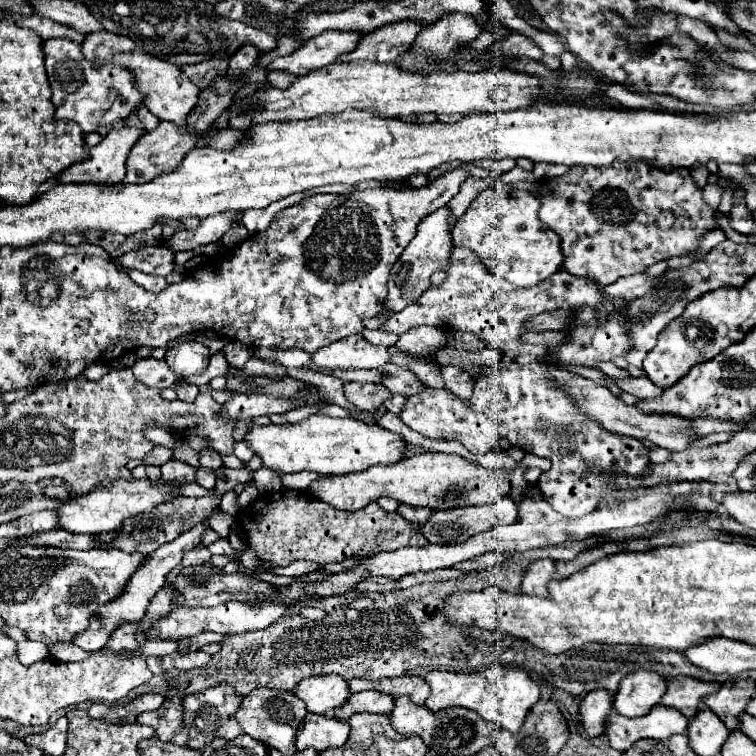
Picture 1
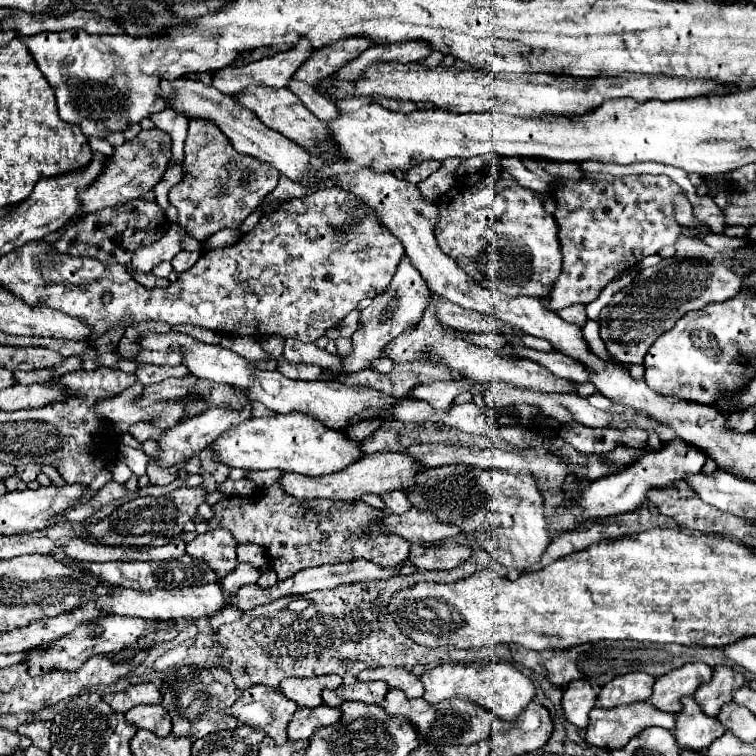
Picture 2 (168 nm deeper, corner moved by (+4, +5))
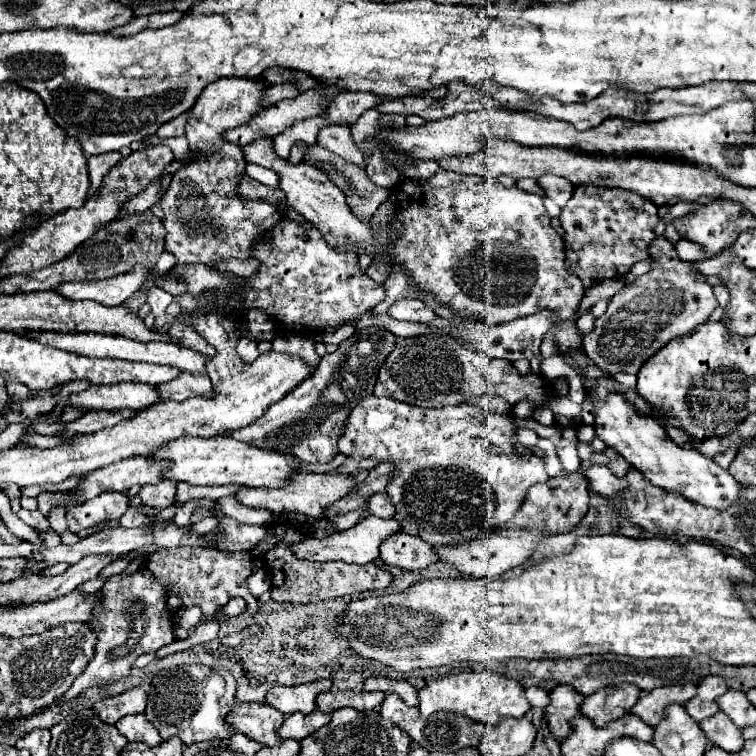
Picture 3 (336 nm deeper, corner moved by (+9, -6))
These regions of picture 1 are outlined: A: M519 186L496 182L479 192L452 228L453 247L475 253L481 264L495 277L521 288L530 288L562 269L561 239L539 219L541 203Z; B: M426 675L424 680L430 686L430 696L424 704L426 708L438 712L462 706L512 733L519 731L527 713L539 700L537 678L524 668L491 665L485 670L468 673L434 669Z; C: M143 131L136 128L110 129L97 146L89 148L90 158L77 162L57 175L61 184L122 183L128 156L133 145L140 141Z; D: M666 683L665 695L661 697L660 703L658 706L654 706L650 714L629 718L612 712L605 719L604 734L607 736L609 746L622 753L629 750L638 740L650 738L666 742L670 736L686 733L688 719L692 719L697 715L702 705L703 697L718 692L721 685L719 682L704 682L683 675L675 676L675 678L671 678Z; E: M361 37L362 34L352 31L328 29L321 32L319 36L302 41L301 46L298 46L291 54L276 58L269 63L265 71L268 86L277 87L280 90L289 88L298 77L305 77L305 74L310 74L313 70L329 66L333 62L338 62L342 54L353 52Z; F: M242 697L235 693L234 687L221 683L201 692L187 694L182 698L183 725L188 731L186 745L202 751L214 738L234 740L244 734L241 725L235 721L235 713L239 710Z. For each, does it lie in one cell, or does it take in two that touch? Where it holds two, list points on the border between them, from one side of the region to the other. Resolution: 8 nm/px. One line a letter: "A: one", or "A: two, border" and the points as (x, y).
A: one
B: one
C: one
D: two, border (660, 702), (667, 707), (678, 709), (688, 718)
E: two, border (266, 71), (283, 70), (297, 77)
F: one

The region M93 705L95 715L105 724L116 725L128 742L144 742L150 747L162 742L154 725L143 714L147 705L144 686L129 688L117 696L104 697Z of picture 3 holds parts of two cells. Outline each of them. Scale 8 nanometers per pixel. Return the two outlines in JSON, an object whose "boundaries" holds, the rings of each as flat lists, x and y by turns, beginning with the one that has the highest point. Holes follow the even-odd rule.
{"boundaries":[[[144,686,129,688,117,696,104,697,93,704,95,715,105,724,116,725,124,716,144,713,147,691]],[[143,713,124,716,116,722,116,728,128,742,144,742,150,747,162,742,160,734]]]}

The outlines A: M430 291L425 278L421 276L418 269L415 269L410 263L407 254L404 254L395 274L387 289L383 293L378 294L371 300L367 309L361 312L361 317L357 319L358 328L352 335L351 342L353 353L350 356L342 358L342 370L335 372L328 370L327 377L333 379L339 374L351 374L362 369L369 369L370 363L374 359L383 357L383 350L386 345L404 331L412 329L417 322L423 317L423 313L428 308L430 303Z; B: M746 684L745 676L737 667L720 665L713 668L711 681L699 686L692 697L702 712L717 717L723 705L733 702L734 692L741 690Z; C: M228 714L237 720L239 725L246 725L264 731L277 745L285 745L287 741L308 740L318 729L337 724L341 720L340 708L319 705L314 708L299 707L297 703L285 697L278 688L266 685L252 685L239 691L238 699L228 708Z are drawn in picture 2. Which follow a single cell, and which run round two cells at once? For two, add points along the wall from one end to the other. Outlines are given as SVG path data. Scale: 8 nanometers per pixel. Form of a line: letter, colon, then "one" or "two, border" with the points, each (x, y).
A: one
B: one
C: two, border (299, 707), (293, 713), (286, 727), (287, 736), (290, 739)

